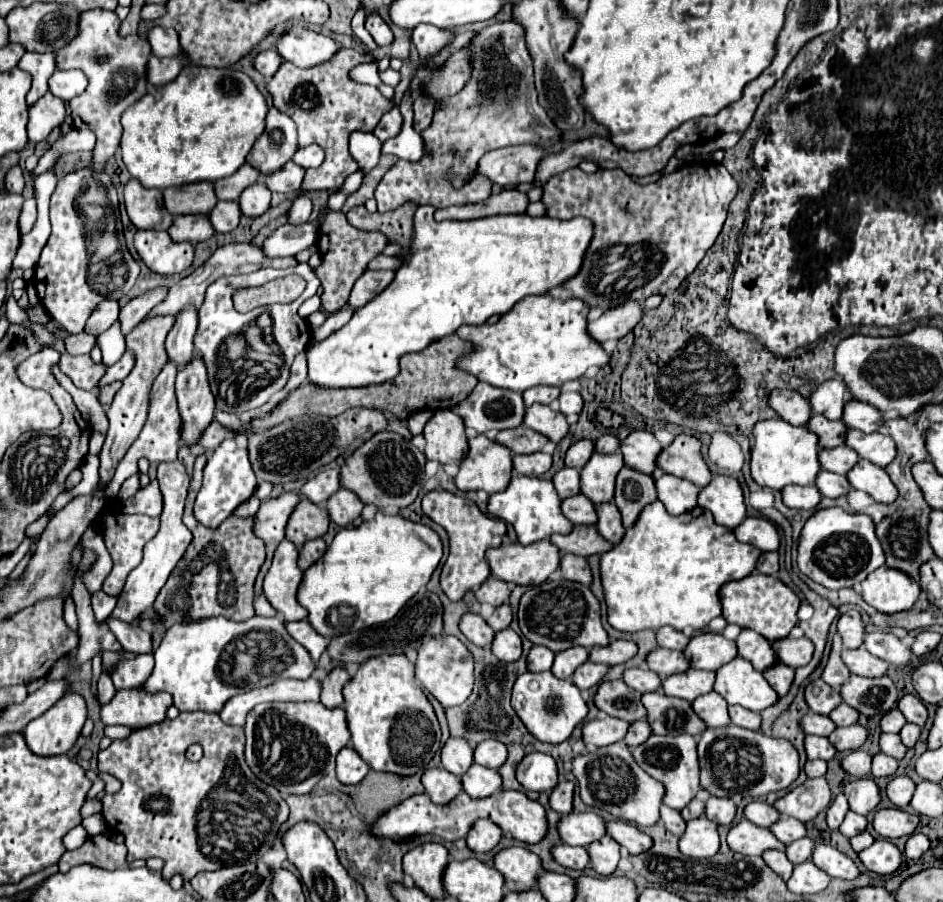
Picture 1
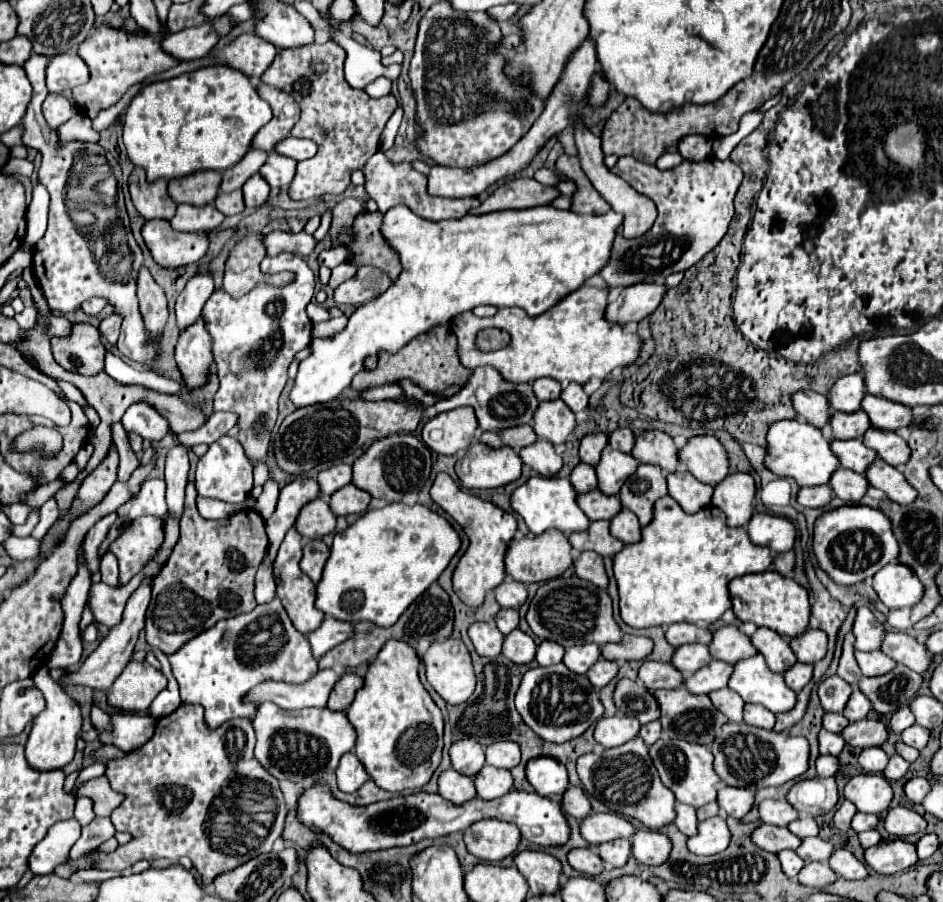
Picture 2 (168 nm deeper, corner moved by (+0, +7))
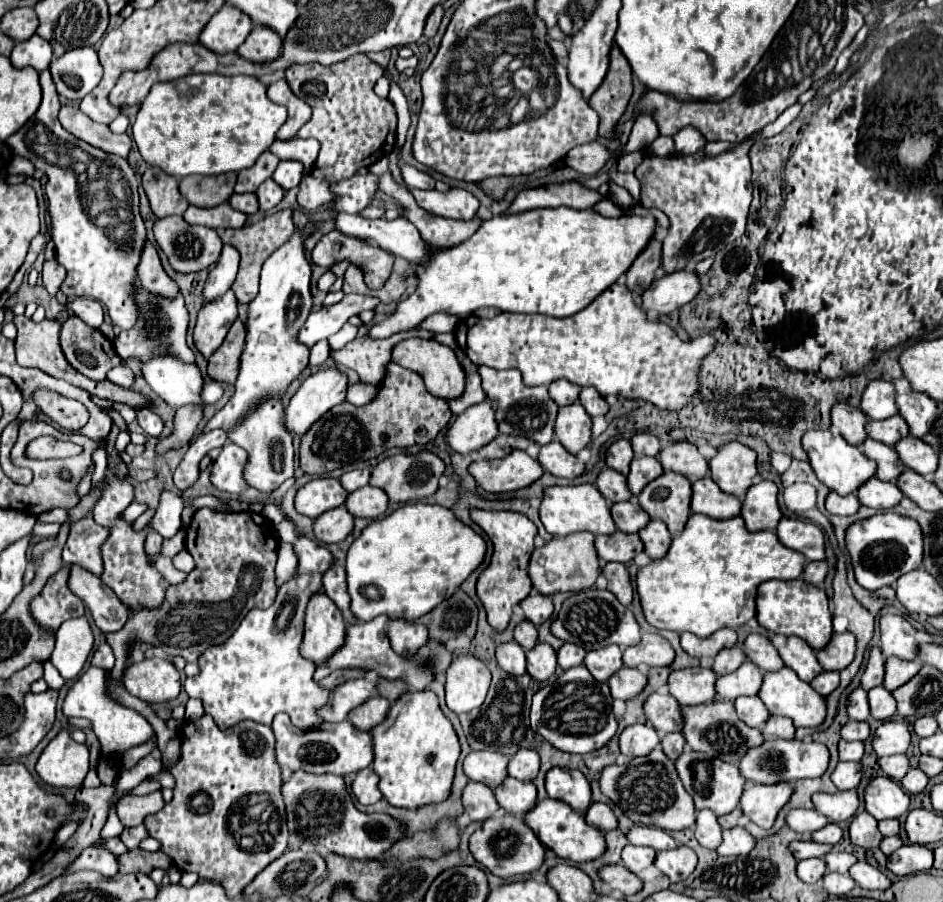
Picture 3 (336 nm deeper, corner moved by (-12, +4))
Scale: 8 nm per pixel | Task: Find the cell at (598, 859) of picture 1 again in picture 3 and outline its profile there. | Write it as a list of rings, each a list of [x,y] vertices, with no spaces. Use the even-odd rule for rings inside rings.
[[[626,845],[622,851],[622,863],[632,871],[632,873],[640,873],[642,869],[646,869],[648,865],[652,865],[656,859],[656,849],[652,847],[634,847],[634,845]]]

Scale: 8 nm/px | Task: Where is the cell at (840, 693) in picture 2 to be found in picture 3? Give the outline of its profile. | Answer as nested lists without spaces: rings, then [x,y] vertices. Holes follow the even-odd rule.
[[[856,689],[850,699],[848,699],[848,715],[854,721],[866,721],[870,717],[870,707],[868,707],[868,697],[864,689]]]

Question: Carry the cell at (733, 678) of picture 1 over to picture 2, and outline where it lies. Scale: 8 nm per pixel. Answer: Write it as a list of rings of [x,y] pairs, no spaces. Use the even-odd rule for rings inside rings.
[[[762,654],[738,660],[728,680],[728,688],[738,692],[744,702],[762,704],[774,714],[788,712],[796,702],[796,692],[784,684],[782,674],[766,666]]]

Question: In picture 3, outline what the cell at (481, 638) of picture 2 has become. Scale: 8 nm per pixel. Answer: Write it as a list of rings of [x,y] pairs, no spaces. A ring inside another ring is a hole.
[[[506,643],[506,645],[498,645],[496,647],[496,659],[498,665],[510,673],[510,675],[524,675],[526,673],[526,655],[524,649],[518,643]]]

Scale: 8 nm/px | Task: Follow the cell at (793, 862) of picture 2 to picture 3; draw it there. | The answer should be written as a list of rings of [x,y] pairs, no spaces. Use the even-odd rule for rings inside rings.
[[[806,859],[798,863],[798,877],[804,883],[820,883],[822,877],[826,875],[826,861],[824,859]]]

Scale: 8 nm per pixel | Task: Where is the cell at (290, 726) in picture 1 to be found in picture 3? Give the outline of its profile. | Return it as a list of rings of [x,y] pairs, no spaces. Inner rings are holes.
[[[278,713],[272,721],[272,729],[276,735],[276,757],[280,765],[294,769],[306,769],[308,773],[322,775],[322,773],[334,773],[334,775],[350,775],[358,773],[372,765],[374,753],[372,753],[372,737],[368,733],[362,733],[350,725],[350,721],[342,721],[336,725],[336,729],[314,729],[314,733],[298,733],[294,725],[290,723],[290,717],[286,713]]]

